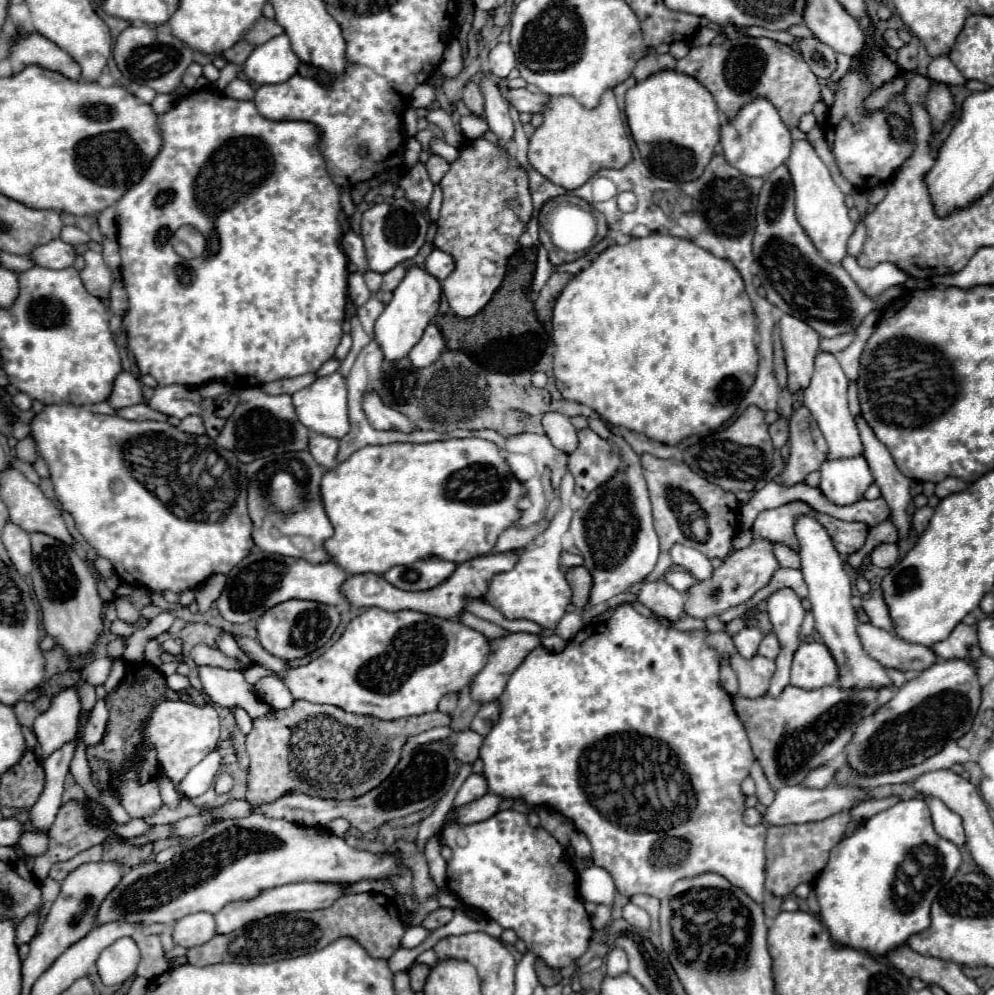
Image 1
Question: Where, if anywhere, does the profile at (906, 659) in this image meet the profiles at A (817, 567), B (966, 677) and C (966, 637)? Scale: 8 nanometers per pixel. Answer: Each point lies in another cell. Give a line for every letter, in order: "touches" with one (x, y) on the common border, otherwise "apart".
A: touches (866, 651)
B: touches (930, 665)
C: touches (935, 653)

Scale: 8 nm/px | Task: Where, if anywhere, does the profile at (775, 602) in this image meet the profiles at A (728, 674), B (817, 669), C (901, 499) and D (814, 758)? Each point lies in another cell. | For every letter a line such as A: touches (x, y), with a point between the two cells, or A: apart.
A: apart
B: touches (791, 663)
C: apart
D: touches (778, 693)

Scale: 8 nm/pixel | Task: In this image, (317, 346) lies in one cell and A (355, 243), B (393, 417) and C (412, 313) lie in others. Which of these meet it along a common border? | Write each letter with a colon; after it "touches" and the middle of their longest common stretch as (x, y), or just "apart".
A: touches (343, 248)
B: apart
C: apart

